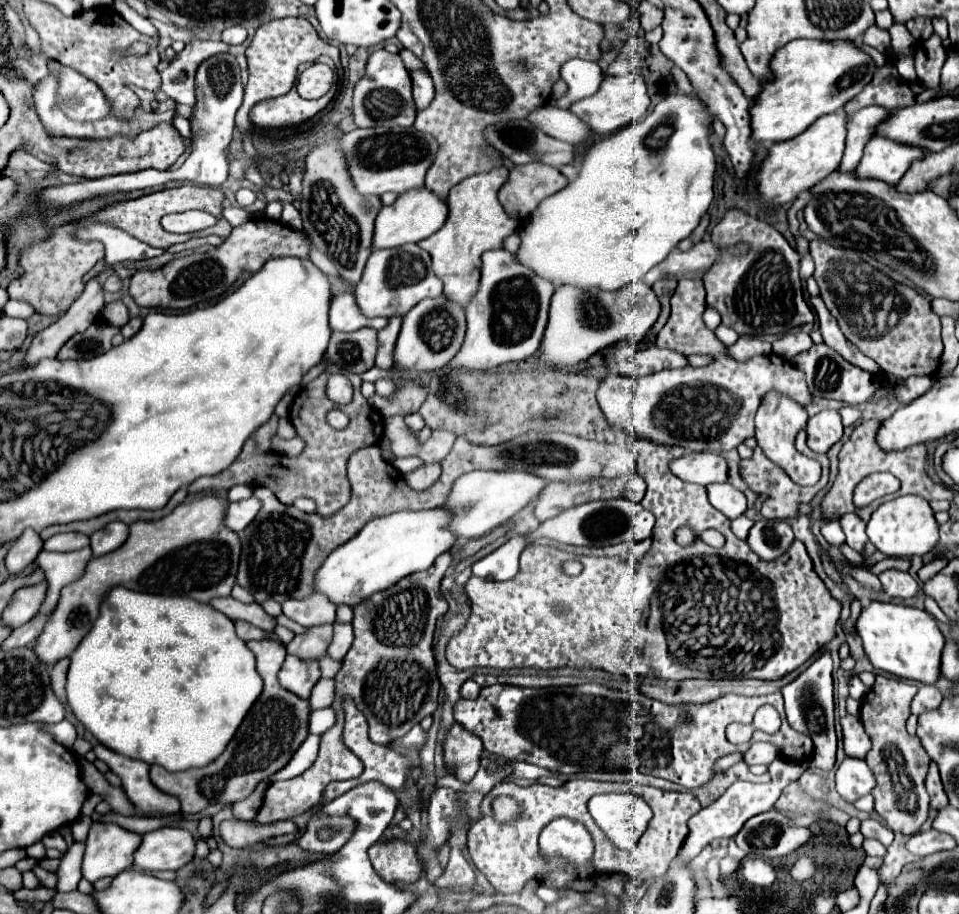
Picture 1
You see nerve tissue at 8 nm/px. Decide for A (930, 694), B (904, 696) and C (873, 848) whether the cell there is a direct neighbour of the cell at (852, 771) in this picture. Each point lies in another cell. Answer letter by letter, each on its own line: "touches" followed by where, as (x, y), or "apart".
A: apart
B: touches (873, 775)
C: apart

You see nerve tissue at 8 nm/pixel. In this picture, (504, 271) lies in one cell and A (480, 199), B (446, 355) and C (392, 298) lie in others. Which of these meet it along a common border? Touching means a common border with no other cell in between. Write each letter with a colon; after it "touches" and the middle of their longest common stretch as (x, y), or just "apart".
A: touches (479, 272)
B: touches (457, 352)
C: apart

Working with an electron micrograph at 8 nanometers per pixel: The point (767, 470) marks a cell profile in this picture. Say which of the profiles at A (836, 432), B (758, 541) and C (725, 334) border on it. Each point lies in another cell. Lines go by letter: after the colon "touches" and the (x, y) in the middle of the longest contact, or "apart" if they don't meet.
A: touches (810, 447)
B: touches (775, 518)
C: apart

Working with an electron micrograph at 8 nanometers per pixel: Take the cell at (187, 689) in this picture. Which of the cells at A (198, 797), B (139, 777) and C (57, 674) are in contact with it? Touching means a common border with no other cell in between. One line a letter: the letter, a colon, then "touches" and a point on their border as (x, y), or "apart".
A: touches (235, 728)
B: touches (124, 754)
C: touches (65, 684)

